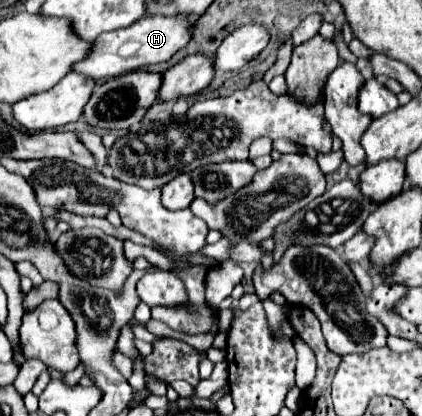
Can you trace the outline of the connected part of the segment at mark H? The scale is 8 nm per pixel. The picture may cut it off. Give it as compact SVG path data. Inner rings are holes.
M145 16L137 20L133 26L119 28L113 32L103 32L93 42L93 48L89 50L89 56L77 64L73 64L71 72L83 74L87 78L95 78L97 84L103 84L111 78L117 78L121 74L139 70L149 64L165 62L169 60L179 48L187 44L187 38L191 36L191 26L195 24L195 18L189 16Z

